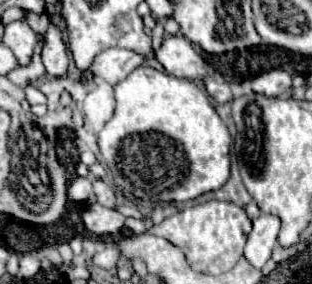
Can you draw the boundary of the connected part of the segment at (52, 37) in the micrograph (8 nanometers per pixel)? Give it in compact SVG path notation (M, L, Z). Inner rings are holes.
M50 26L44 40L46 40L46 44L42 50L42 60L44 60L46 72L50 76L66 76L68 50L66 50L66 44L62 42L60 30L56 26Z

